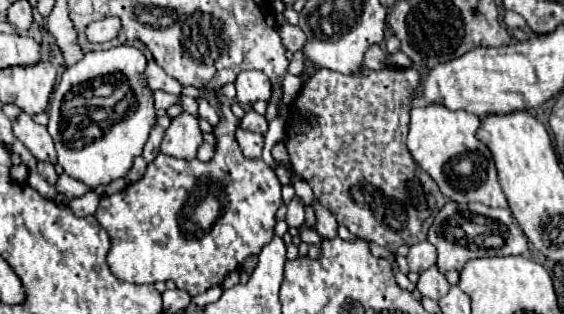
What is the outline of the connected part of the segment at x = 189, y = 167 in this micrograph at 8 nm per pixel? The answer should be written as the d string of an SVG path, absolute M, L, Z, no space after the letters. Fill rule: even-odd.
M219 98L217 104L221 110L221 120L217 126L213 126L217 146L215 146L215 156L209 162L199 162L197 158L179 160L167 154L159 154L147 166L147 172L139 182L129 184L125 190L117 194L101 198L95 218L111 238L107 264L117 278L135 284L155 284L155 282L173 280L179 290L189 292L189 296L193 298L197 294L203 294L211 286L221 284L229 272L241 268L247 256L259 256L261 248L269 244L269 240L273 240L277 210L283 204L281 184L275 176L275 170L267 166L261 158L251 160L243 156L235 138L237 118L231 112L231 104L223 98ZM209 190L217 192L217 198L223 204L223 212L209 230L203 230L195 220L191 220L189 206L197 206L199 202L203 202Z

